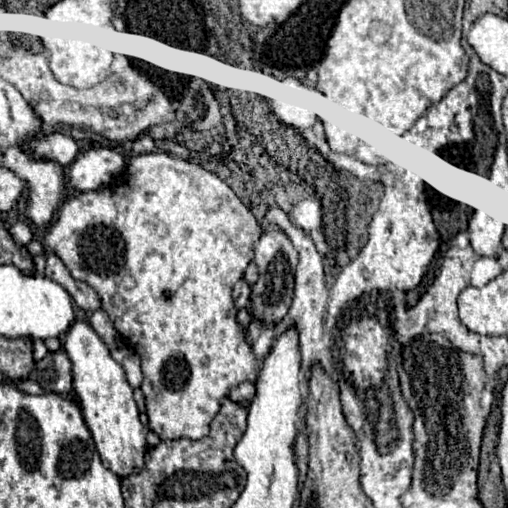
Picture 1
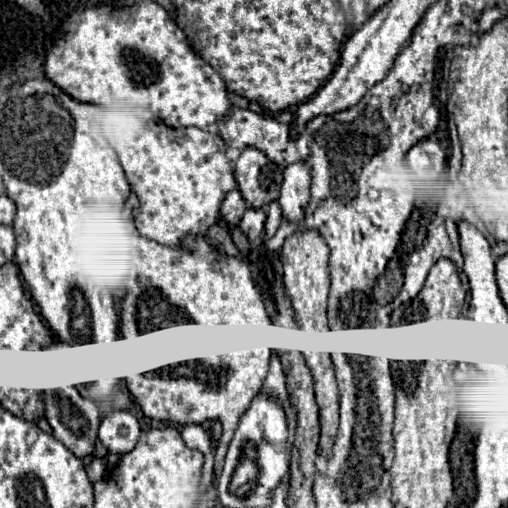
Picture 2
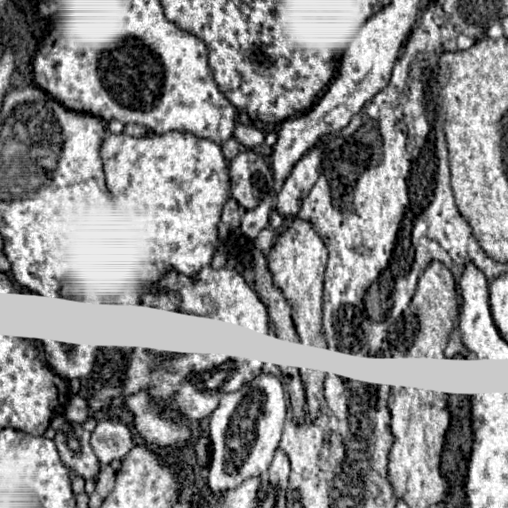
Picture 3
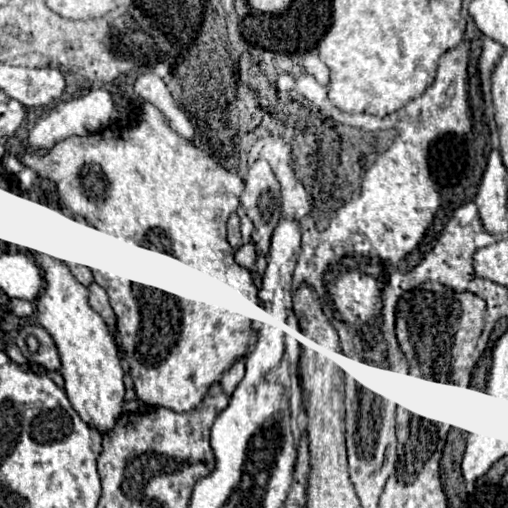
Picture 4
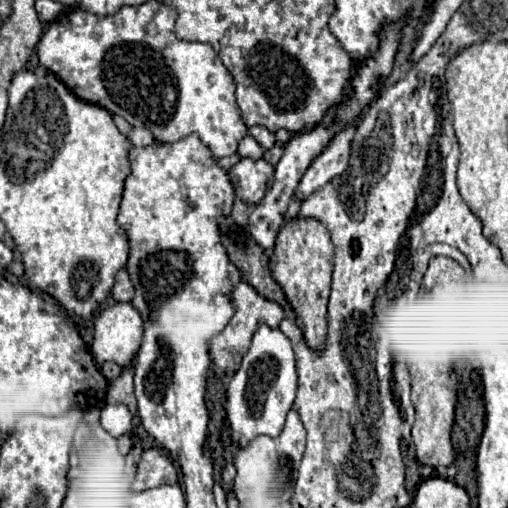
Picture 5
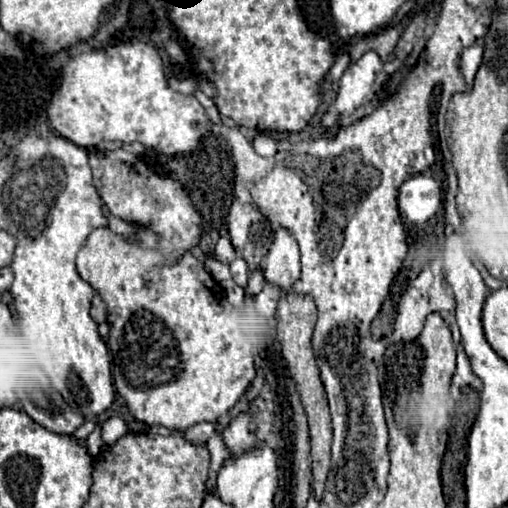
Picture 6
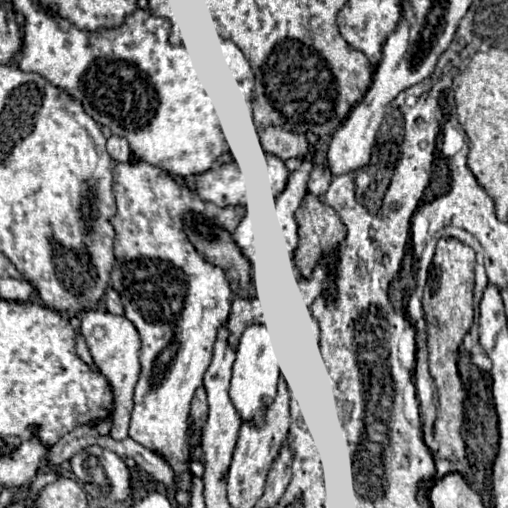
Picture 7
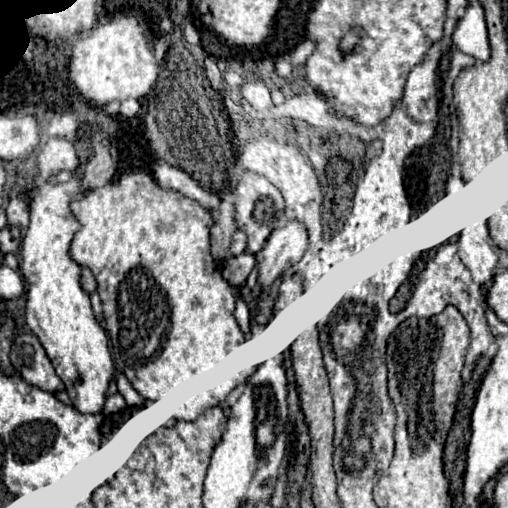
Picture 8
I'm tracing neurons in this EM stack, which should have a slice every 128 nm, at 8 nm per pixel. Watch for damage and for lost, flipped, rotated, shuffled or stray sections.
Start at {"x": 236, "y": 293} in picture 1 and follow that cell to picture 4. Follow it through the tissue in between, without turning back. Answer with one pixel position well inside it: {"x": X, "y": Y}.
{"x": 234, "y": 228}

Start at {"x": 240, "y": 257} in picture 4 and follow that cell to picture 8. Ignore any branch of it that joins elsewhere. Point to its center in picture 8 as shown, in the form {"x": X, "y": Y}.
{"x": 238, "y": 268}

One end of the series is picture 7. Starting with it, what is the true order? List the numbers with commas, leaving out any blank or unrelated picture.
7, 5, 3, 2, 6, 8, 4, 1

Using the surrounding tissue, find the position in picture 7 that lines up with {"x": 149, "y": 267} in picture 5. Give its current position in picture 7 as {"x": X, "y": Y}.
{"x": 138, "y": 282}

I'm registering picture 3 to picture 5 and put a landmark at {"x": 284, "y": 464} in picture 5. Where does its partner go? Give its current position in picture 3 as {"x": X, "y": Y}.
{"x": 275, "y": 480}

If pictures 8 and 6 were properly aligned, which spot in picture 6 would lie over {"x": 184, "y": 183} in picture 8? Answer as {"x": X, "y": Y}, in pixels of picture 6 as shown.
{"x": 185, "y": 220}

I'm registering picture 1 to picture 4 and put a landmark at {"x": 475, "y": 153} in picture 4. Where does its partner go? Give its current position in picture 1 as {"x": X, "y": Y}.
{"x": 475, "y": 164}

